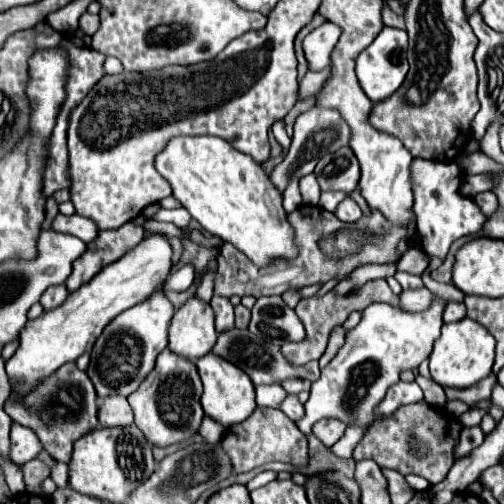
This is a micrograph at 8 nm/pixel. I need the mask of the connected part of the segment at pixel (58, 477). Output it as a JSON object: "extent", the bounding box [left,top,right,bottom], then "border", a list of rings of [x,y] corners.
{"extent":[51,463,69,487],"border":[[[57,463],[57,465],[53,467],[51,477],[53,477],[53,481],[55,481],[57,487],[67,487],[67,485],[69,485],[69,467]]]}

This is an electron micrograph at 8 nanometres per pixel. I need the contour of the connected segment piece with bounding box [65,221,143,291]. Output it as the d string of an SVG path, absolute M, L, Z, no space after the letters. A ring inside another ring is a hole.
M133 221L113 231L99 231L97 239L87 245L87 251L73 261L73 271L65 281L67 289L69 291L79 289L93 275L97 275L105 267L105 263L109 265L121 259L129 249L133 249L141 241L143 241L143 227L137 227Z

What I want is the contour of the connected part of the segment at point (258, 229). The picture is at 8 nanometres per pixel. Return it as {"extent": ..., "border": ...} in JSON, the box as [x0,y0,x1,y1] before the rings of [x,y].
{"extent":[155,135,297,267],"border":[[[213,135],[173,137],[165,145],[165,149],[157,153],[155,169],[171,183],[173,197],[191,213],[193,219],[201,223],[205,231],[241,249],[255,265],[267,267],[273,263],[273,259],[293,259],[297,255],[293,243],[293,229],[287,223],[287,213],[281,205],[281,193],[269,181],[267,173],[261,169],[259,163],[255,163],[249,155],[233,149],[225,139]]]}

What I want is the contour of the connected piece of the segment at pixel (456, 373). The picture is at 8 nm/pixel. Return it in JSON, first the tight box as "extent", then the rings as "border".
{"extent":[429,317,495,389],"border":[[[465,317],[457,323],[443,325],[441,337],[435,341],[429,357],[429,369],[435,383],[443,387],[465,389],[491,373],[493,359],[495,359],[495,337],[477,321]]]}

